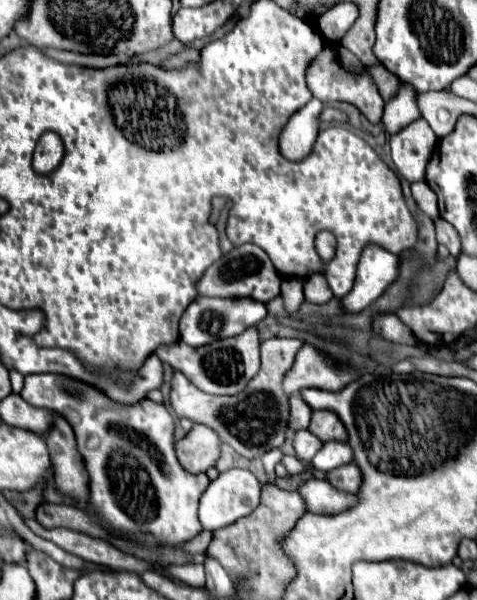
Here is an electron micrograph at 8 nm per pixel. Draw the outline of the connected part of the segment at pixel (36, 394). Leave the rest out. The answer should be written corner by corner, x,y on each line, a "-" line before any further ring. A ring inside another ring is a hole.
39,373
27,375
21,397
35,405
55,409
61,417
69,421
75,431
79,451
87,463
89,471
89,489
91,489
91,509
99,513
103,519
111,523
111,527
129,533
151,533
165,545
175,545
189,541
201,531
201,523
197,519
197,505
201,493
207,489
209,479
205,473
191,475
187,473
173,451
173,417
165,409
165,405
155,403
151,399
141,399
133,405
113,403
103,391
95,385
79,383
79,379
71,379
67,375
55,373

